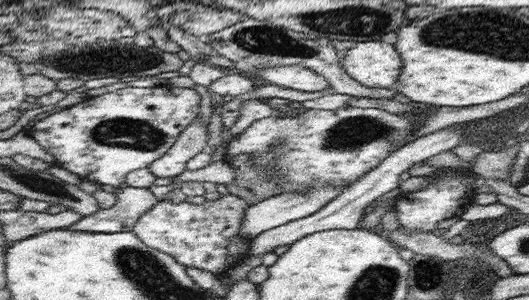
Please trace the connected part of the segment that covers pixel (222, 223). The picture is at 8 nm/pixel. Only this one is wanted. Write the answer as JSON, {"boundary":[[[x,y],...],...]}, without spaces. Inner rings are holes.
{"boundary":[[[227,192],[220,201],[206,200],[198,205],[192,205],[186,200],[174,203],[162,199],[150,211],[140,216],[133,230],[142,243],[171,255],[182,265],[222,273],[235,265],[226,265],[226,258],[230,257],[226,248],[230,241],[239,235],[241,221],[248,206],[249,203],[245,199]],[[188,205],[192,207],[192,211],[188,211]],[[190,221],[192,227],[188,227]]]}

